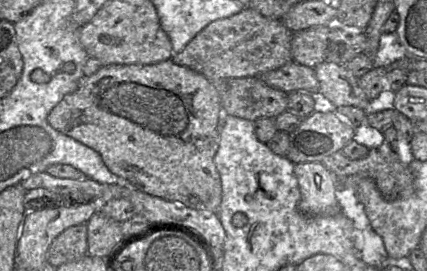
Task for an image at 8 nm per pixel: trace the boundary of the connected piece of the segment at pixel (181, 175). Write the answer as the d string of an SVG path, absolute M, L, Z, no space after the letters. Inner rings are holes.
M169 59L149 65L108 65L101 67L95 74L80 79L76 91L64 96L50 112L48 122L55 130L98 152L108 170L133 188L191 209L217 214L222 199L222 185L214 157L219 147L218 123L222 114L224 112L222 112L221 98L215 85L202 74L187 67L179 66L172 59Z

